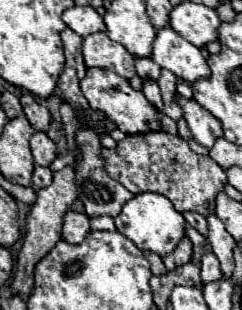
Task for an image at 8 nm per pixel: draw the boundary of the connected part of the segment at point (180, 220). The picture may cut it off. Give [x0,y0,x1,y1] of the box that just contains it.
[114,193,184,257]

